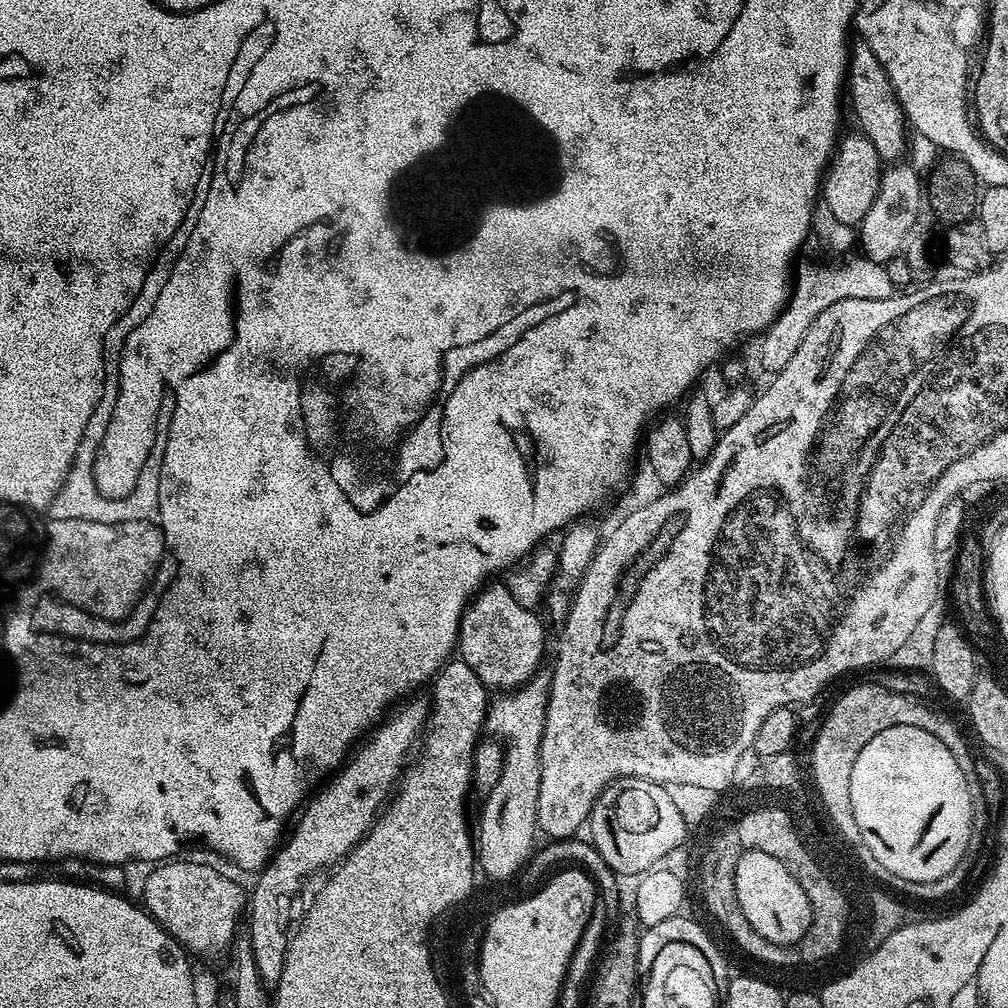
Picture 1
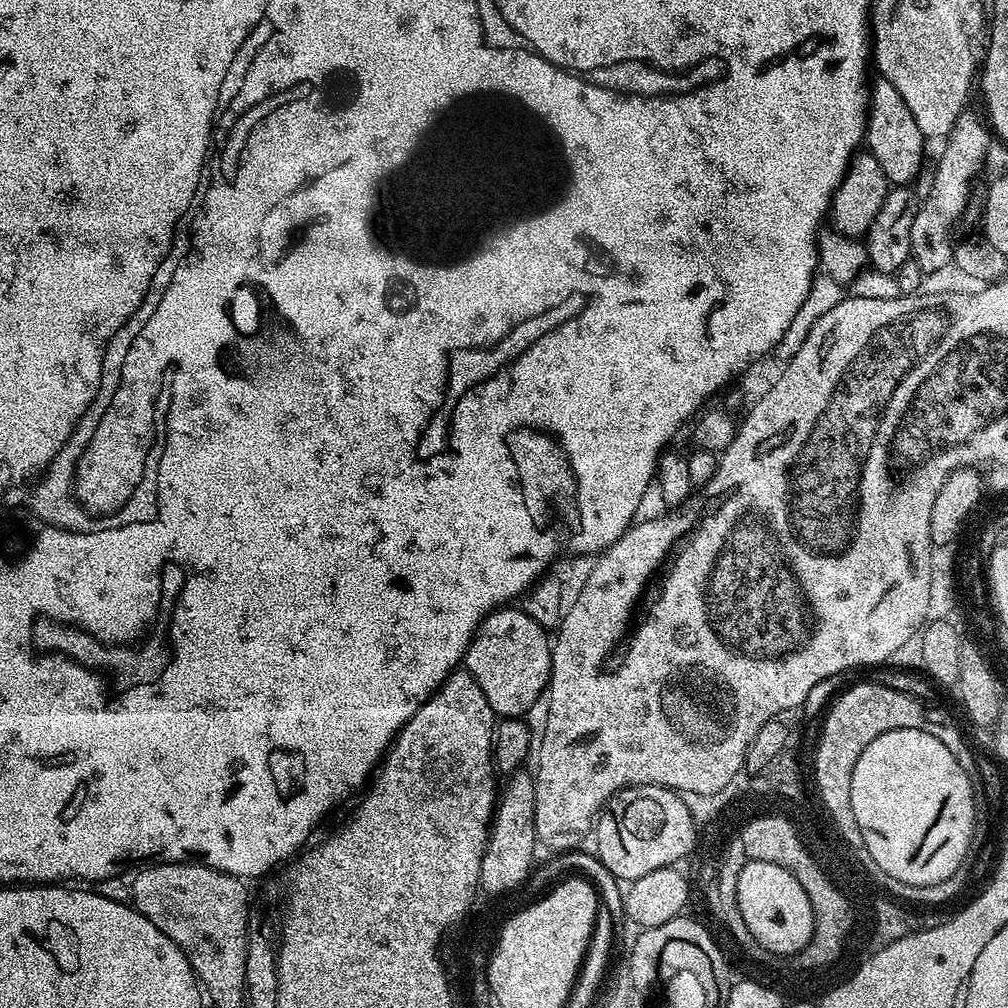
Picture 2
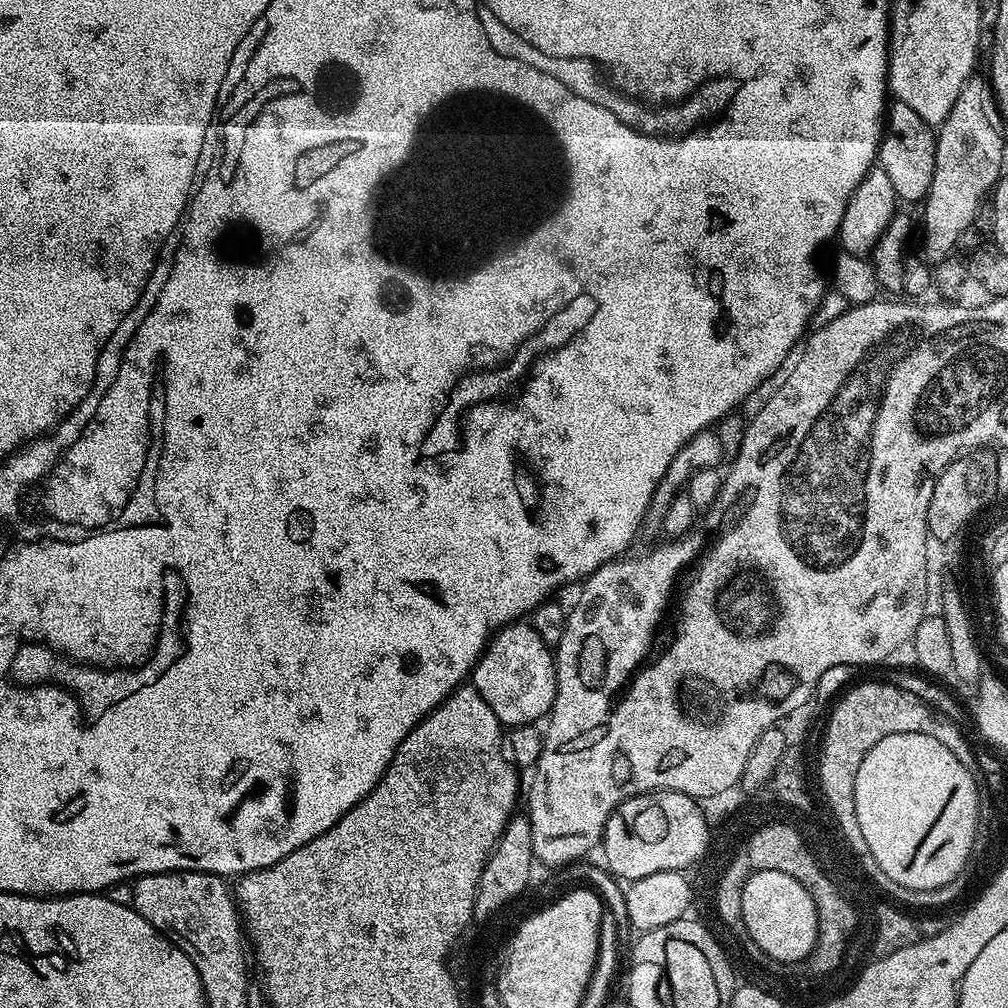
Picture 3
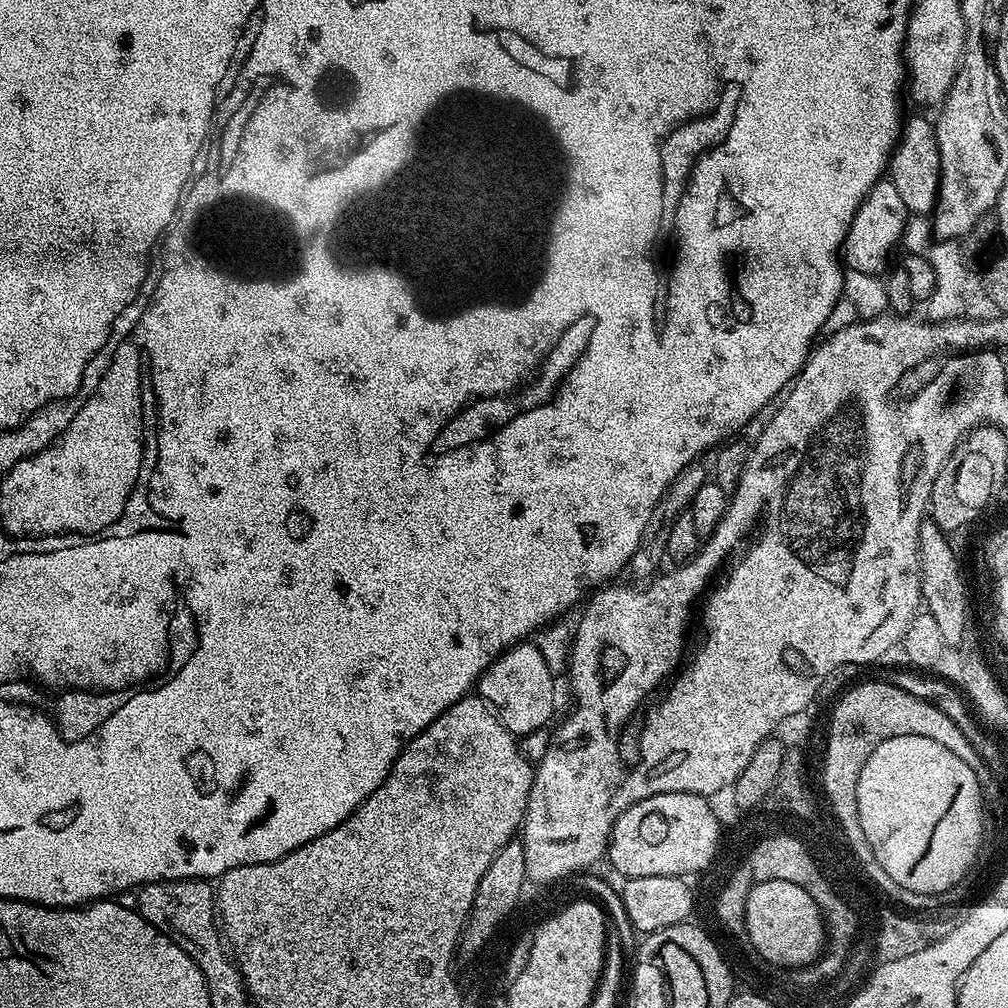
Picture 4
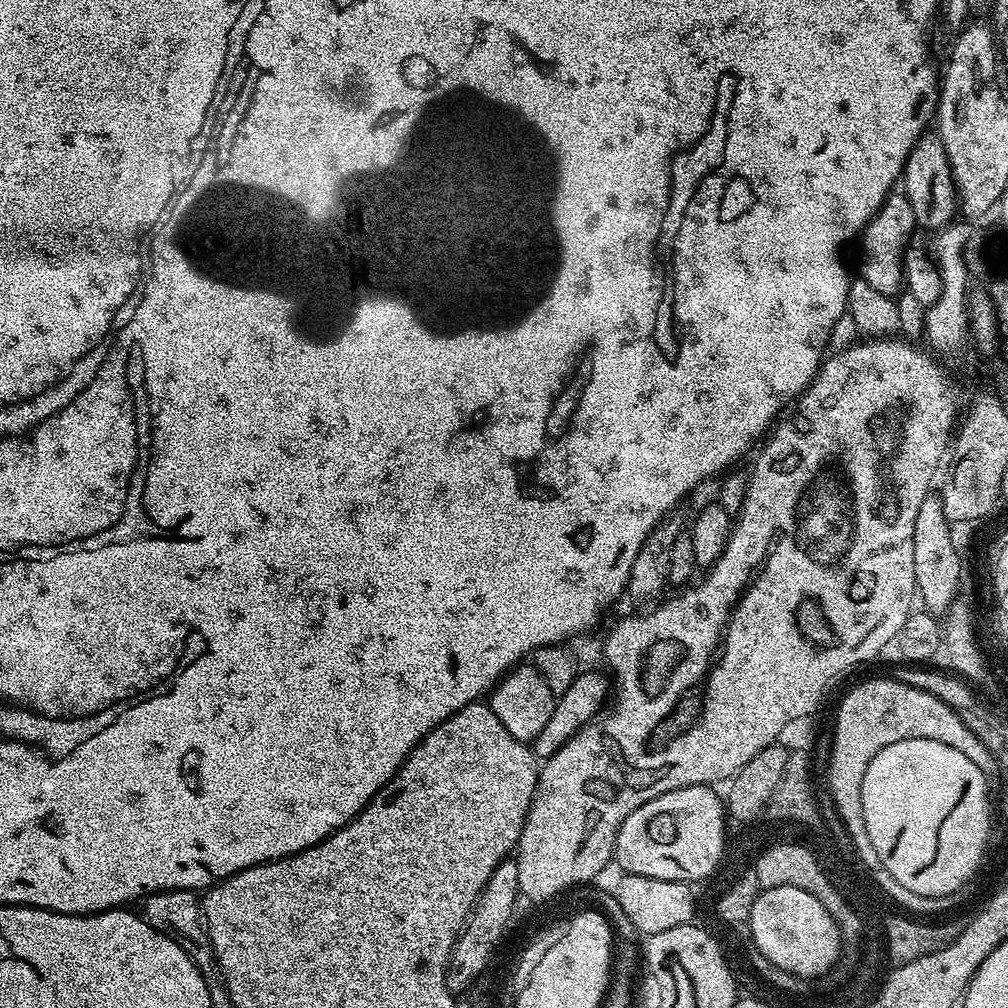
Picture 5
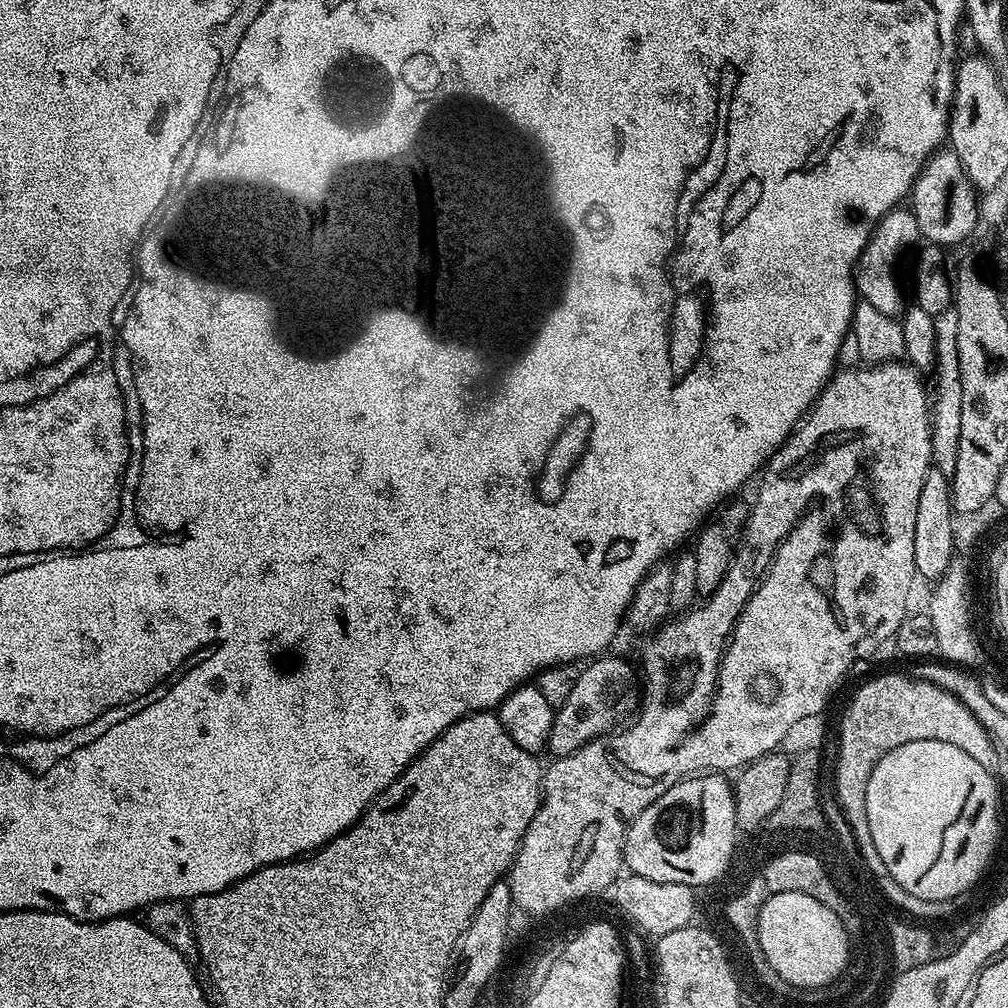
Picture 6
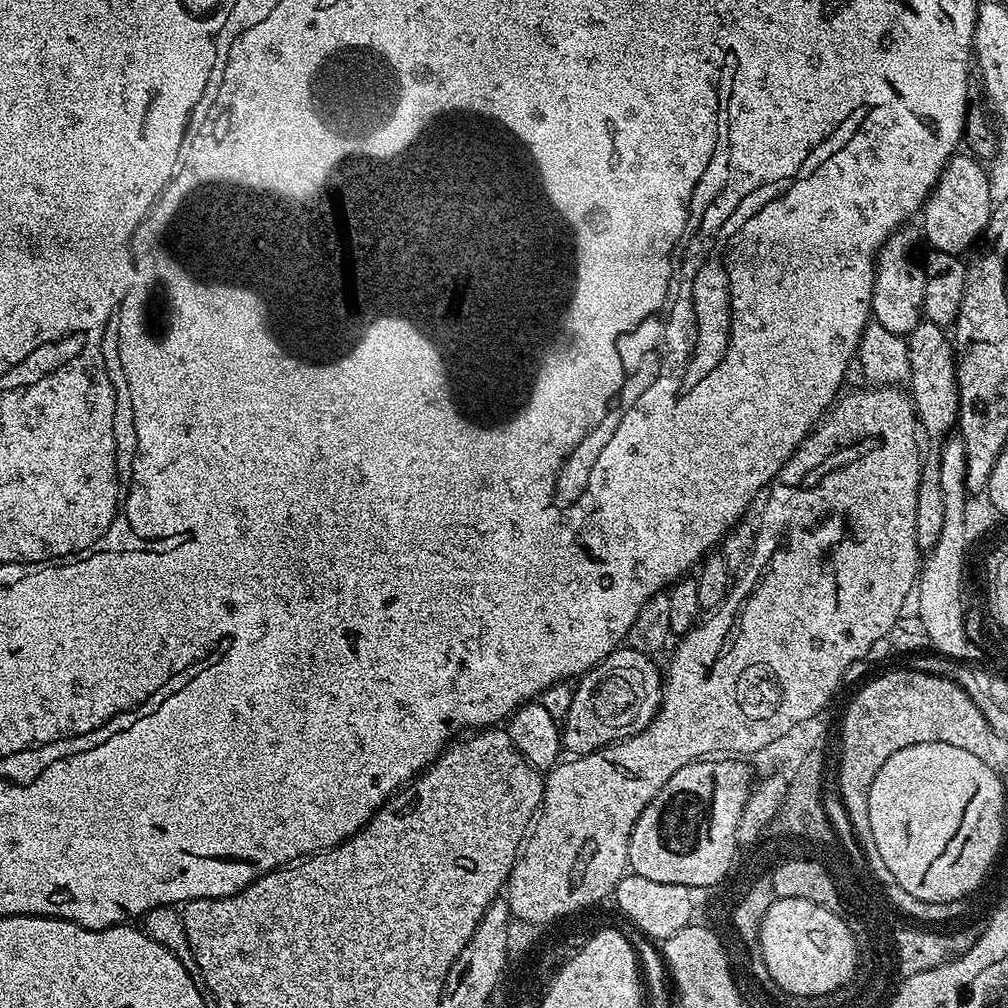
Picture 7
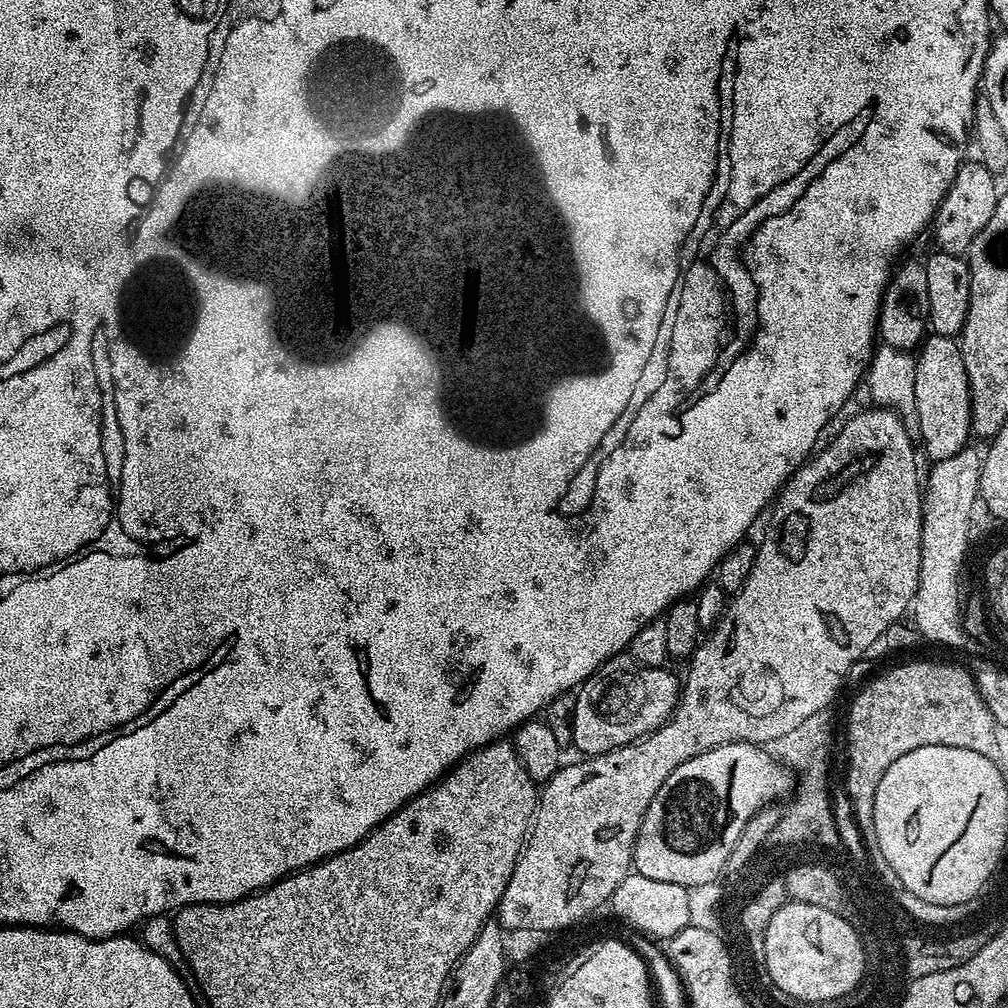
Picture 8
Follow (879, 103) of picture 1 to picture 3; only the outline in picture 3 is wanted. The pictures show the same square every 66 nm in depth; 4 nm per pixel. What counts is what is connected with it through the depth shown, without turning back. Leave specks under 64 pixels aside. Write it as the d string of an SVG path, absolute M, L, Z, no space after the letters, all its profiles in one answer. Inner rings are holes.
M893 99L886 108L886 131L880 142L878 167L886 170L886 175L893 184L897 197L901 201L923 201L931 188L935 172L937 133L933 125L928 124L906 102Z

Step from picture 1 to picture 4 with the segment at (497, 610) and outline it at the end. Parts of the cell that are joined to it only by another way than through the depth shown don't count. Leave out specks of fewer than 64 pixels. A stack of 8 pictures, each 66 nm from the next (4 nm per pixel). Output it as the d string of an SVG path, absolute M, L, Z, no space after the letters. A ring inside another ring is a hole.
M521 642L507 648L484 671L478 681L478 694L492 707L492 713L514 737L534 734L534 730L548 728L556 712L556 684L554 673L547 668L546 660L535 643Z

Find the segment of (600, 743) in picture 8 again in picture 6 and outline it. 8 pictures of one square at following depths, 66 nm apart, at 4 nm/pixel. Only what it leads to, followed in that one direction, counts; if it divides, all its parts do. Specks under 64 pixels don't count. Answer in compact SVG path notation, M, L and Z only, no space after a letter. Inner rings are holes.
M601 655L580 668L580 677L574 683L571 693L567 695L566 702L555 709L547 747L549 753L553 752L553 757L569 756L584 744L600 736L609 735L617 727L616 720L622 719L623 716L631 717L637 711L637 669L632 669L620 656L608 655Z

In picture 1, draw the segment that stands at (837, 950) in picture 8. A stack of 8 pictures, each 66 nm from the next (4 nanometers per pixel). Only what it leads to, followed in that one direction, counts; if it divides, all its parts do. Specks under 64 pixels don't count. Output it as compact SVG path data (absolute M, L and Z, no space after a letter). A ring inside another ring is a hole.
M741 851L734 874L734 886L738 894L738 906L742 906L746 922L754 926L762 938L785 946L799 945L812 924L810 902L802 886L798 886L794 874L790 874L790 870L786 870L778 858L761 852Z

